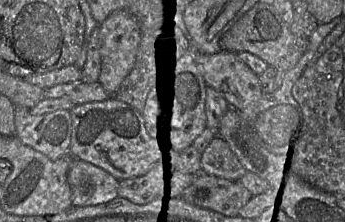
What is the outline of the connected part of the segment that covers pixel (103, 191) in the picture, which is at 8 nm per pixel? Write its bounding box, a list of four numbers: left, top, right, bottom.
[67,158,118,206]

